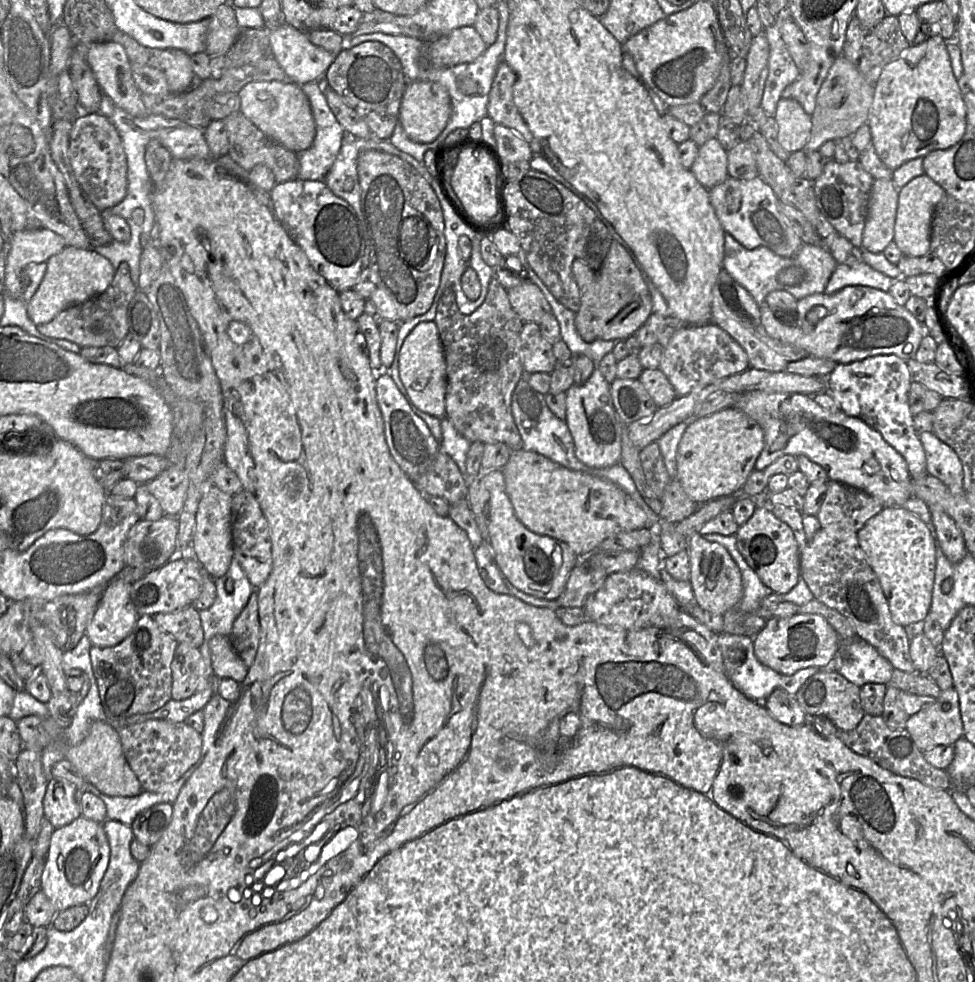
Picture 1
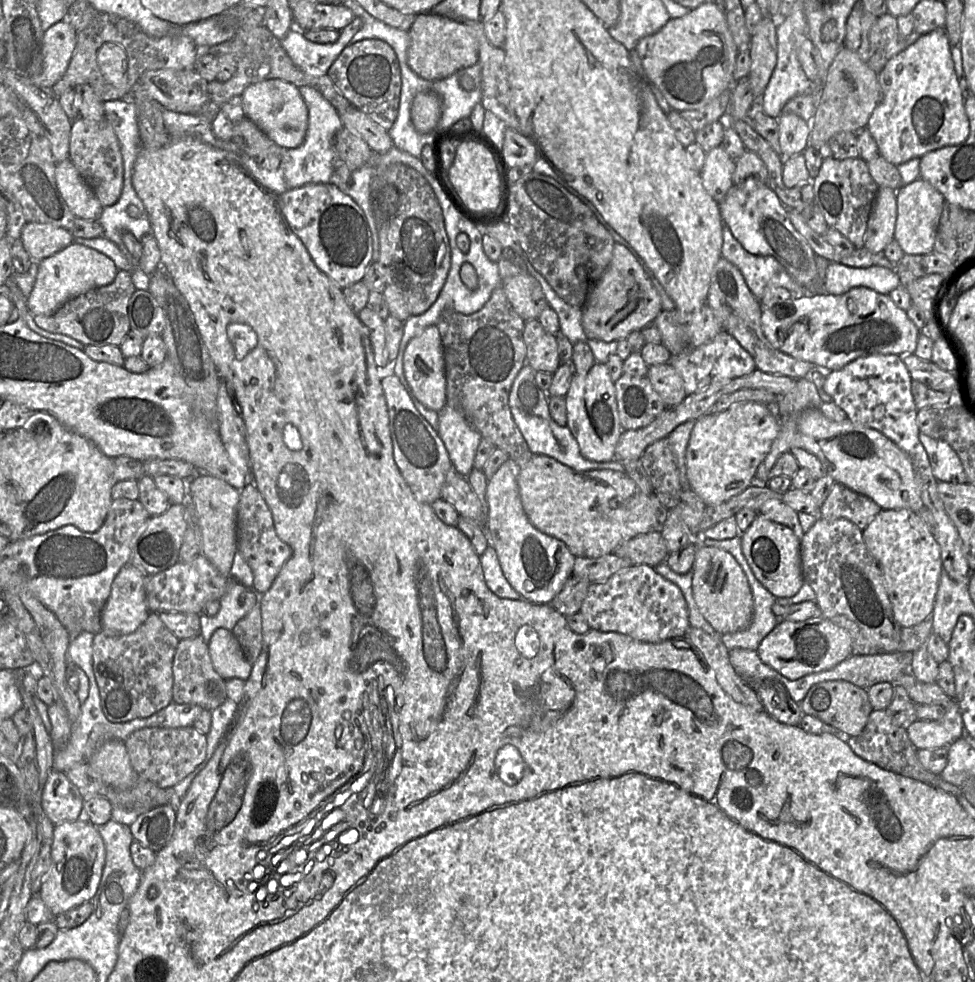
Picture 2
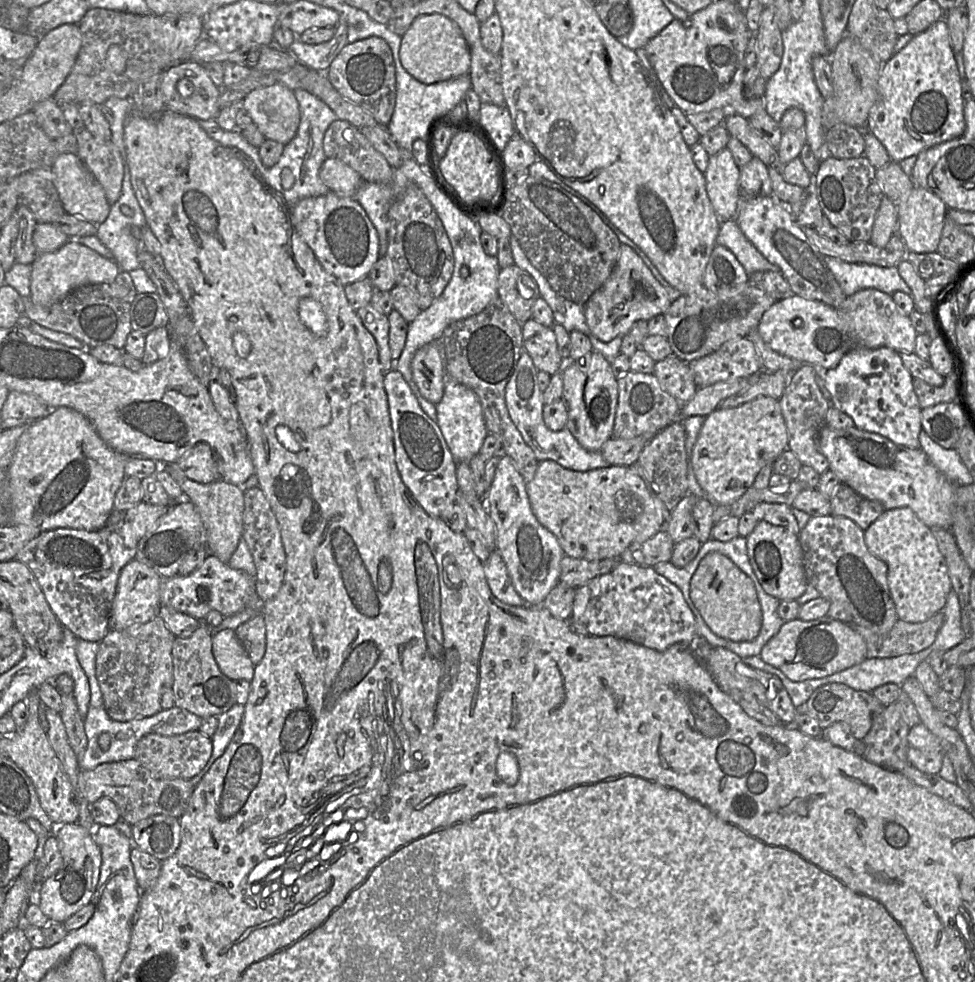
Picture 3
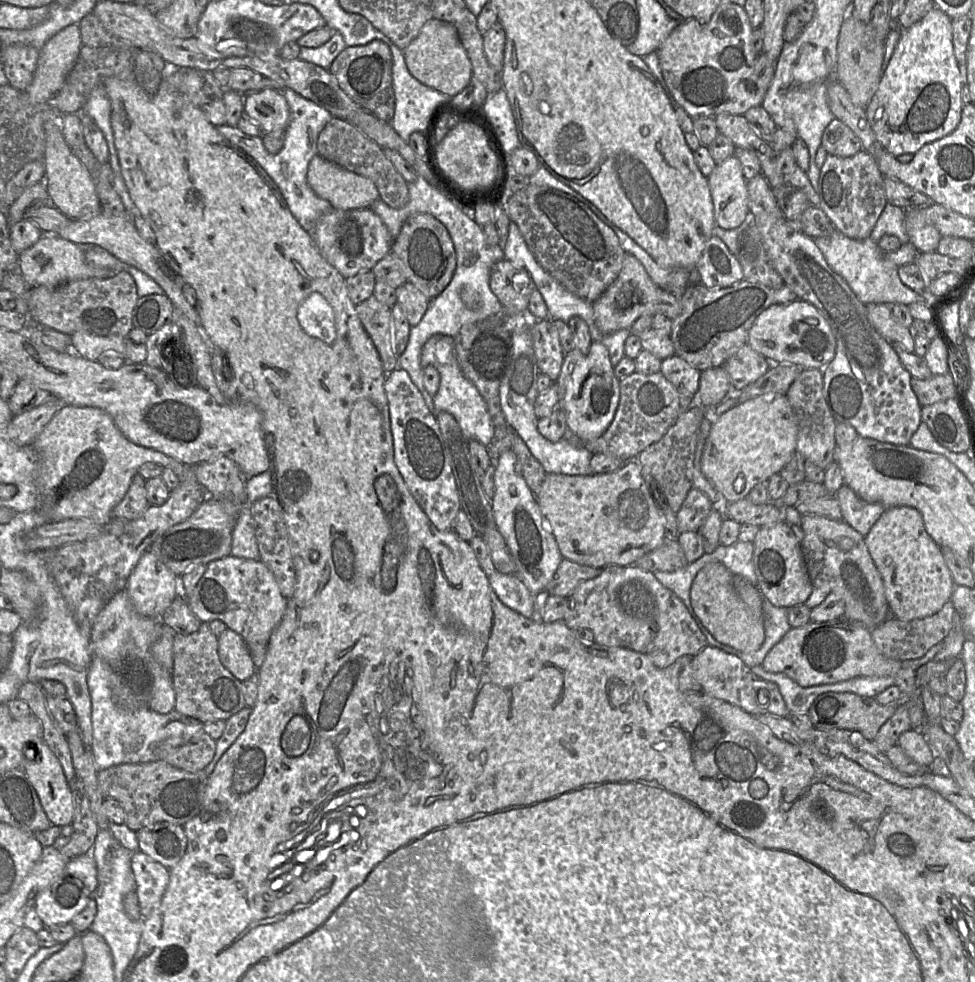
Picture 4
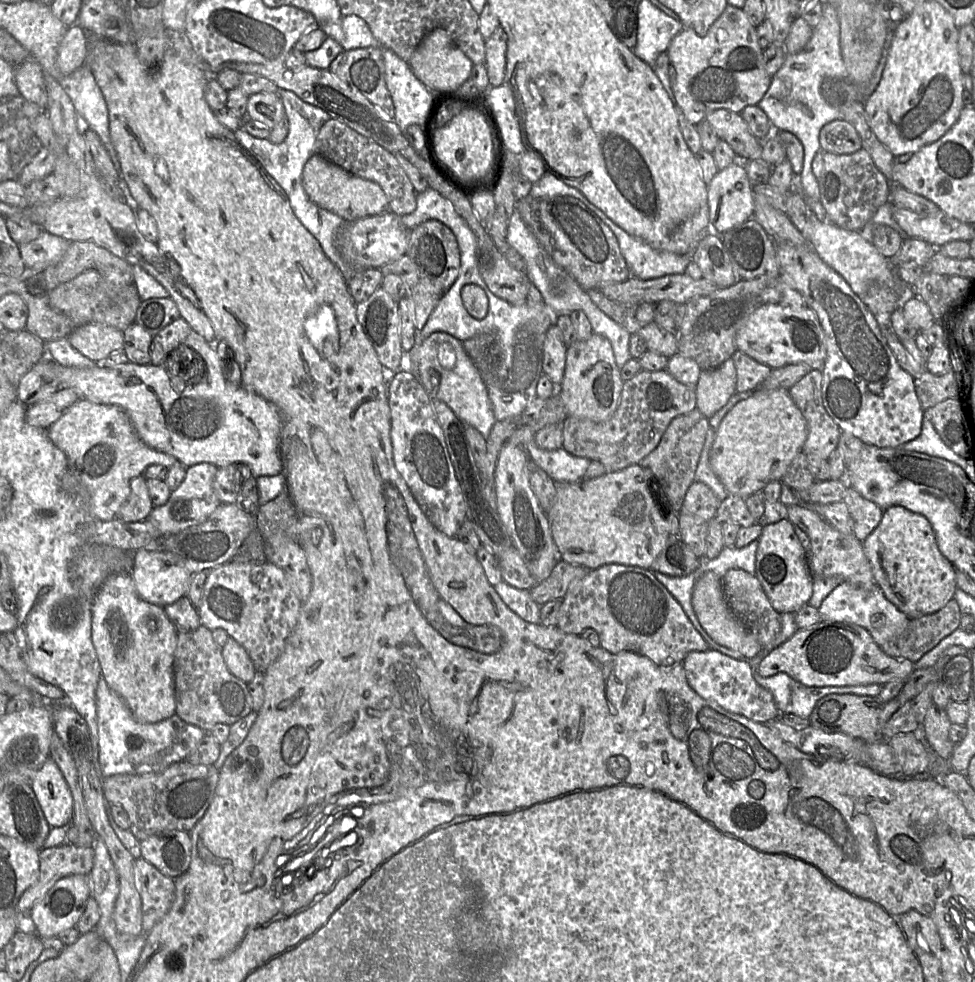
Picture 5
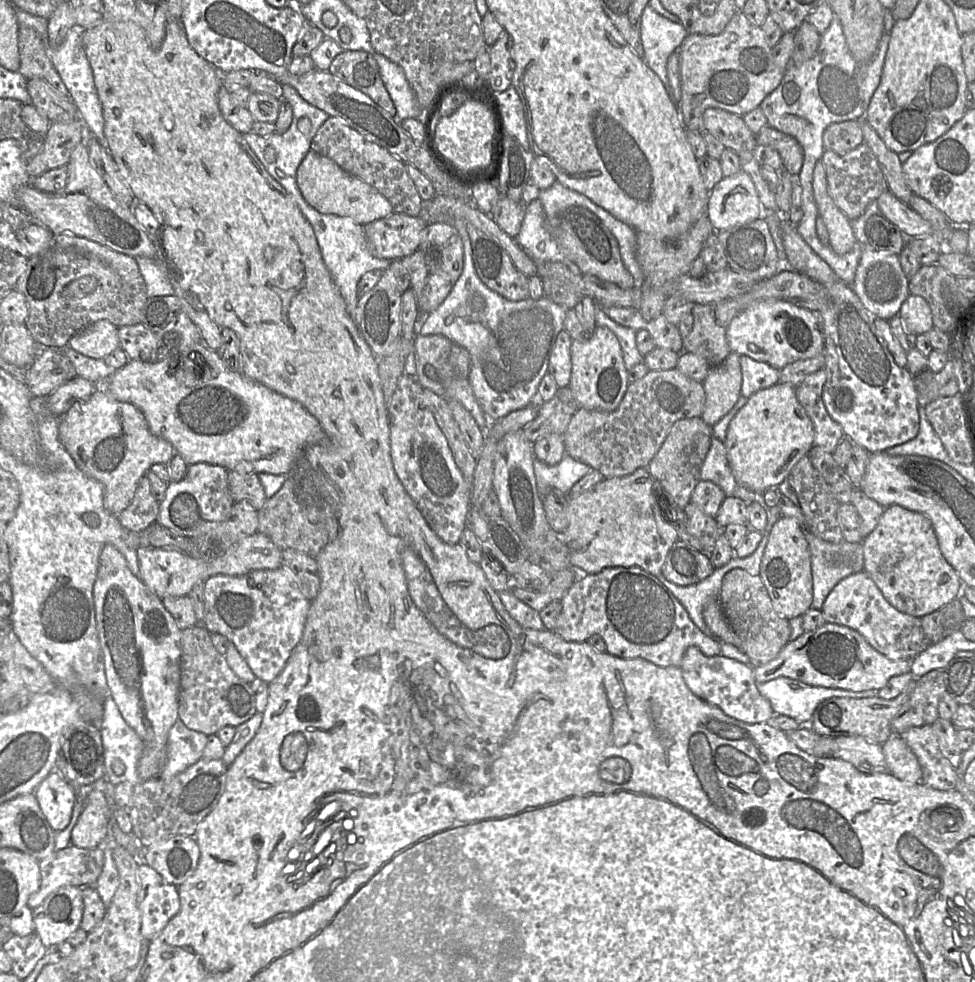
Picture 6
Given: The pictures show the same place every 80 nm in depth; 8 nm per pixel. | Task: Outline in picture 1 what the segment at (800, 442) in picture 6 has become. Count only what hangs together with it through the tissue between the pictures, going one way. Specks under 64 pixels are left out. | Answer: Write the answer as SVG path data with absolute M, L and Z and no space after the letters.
M730 407L696 419L684 432L677 449L677 479L698 505L740 492L764 446L760 425L741 410Z

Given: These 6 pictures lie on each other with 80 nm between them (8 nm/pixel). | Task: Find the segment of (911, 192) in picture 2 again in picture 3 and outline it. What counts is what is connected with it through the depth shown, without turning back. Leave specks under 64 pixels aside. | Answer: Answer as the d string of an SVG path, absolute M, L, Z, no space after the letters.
M914 185L913 189L897 203L898 227L897 233L904 241L908 252L935 252L940 242L948 207L934 193Z

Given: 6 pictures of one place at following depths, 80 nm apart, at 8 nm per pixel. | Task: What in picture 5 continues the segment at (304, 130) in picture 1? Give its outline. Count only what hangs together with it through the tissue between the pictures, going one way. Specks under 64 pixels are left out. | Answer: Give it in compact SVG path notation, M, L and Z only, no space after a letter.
M279 91L259 92L248 98L247 118L264 124L271 130L286 116Z

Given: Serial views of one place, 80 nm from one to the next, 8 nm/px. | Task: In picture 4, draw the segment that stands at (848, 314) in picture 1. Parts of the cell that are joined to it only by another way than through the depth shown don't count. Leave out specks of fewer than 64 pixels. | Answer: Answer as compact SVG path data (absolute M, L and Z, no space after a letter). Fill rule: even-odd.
M797 299L763 310L754 321L747 344L773 364L824 369L835 357L836 340L830 324L812 304ZM867 304L866 312L870 324L885 340L900 344L906 352L915 352L914 332L894 319L888 304Z

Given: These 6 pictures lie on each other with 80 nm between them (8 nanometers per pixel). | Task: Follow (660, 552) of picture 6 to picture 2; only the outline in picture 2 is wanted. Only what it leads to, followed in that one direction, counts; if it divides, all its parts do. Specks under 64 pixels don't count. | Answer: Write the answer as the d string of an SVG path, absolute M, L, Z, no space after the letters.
M533 454L531 459L524 466L516 469L517 469L517 485L519 489L521 503L530 523L542 533L555 537L561 540L562 542L564 542L568 547L569 551L575 557L597 558L606 554L613 553L613 550L617 546L627 541L628 539L635 537L639 534L648 533L660 527L649 497L640 489L640 487L636 484L636 482L626 474L626 472L620 472L620 471L614 471L608 469L576 471L558 462L552 457L541 454Z

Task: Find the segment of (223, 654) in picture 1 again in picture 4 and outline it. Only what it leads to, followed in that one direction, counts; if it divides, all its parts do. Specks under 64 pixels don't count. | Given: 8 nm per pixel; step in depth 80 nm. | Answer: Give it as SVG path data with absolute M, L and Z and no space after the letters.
M226 628L217 641L222 665L239 681L249 679L257 671L246 642L237 632Z

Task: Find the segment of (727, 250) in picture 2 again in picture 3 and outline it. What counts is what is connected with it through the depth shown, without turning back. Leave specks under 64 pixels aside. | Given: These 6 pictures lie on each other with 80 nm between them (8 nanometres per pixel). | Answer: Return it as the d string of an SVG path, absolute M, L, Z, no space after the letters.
M735 219L721 222L717 244L726 247L736 256L748 276L758 271L781 273L780 269L770 263L746 238Z

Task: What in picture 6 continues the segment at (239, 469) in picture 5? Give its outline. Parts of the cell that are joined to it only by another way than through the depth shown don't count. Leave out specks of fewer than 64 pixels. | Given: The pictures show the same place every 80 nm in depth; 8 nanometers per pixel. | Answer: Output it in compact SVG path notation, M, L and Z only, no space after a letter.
M228 470L228 487L234 503L247 501L259 511L267 500L257 473Z

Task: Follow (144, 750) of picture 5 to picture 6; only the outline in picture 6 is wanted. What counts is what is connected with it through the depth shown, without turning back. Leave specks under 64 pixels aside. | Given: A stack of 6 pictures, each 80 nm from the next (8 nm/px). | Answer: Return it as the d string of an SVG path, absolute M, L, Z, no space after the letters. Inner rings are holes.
M109 690L102 699L99 730L104 750L105 777L114 786L121 782L141 782L137 773L137 763L143 754L144 743L122 717ZM178 718L168 732L166 758L158 775L171 778L202 758L207 735L189 729ZM115 760L124 765L124 772L121 775L113 772L112 764Z

